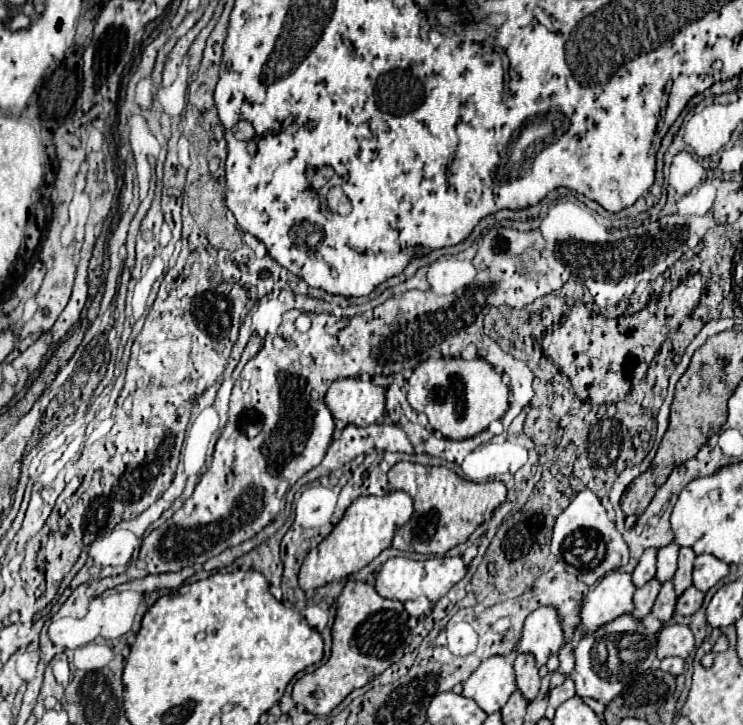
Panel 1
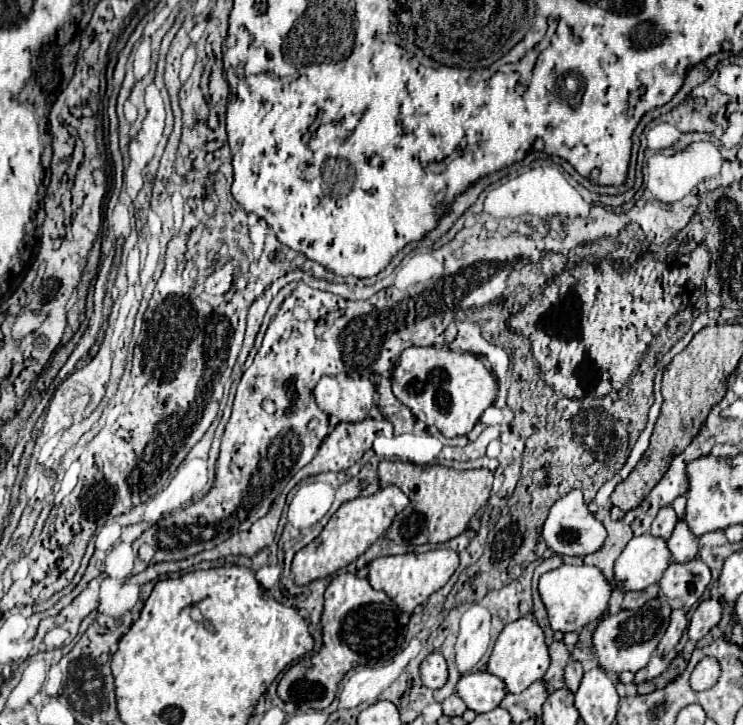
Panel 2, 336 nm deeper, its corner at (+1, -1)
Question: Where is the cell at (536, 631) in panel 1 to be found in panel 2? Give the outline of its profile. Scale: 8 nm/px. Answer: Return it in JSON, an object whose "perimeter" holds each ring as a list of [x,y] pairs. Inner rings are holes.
{"perimeter":[[[562,564],[560,568],[550,570],[540,578],[538,590],[540,590],[540,596],[546,604],[552,630],[580,632],[586,624],[598,620],[606,612],[612,592],[620,590],[620,586],[616,582],[608,582],[604,578],[604,574],[600,572],[600,568],[596,568],[596,566]]]}

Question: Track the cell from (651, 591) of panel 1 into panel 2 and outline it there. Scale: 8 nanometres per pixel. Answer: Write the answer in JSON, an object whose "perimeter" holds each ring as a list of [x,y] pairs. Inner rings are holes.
{"perimeter":[[[680,520],[668,540],[668,548],[672,552],[672,562],[688,562],[698,554],[698,536],[694,536],[688,524]]]}

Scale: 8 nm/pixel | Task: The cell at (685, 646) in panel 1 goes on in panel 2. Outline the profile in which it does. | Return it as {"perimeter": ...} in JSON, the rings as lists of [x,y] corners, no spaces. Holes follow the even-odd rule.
{"perimeter":[[[718,598],[702,600],[690,618],[690,626],[688,626],[690,640],[698,642],[702,636],[708,634],[712,626],[720,622],[720,618],[722,618],[722,600]]]}

